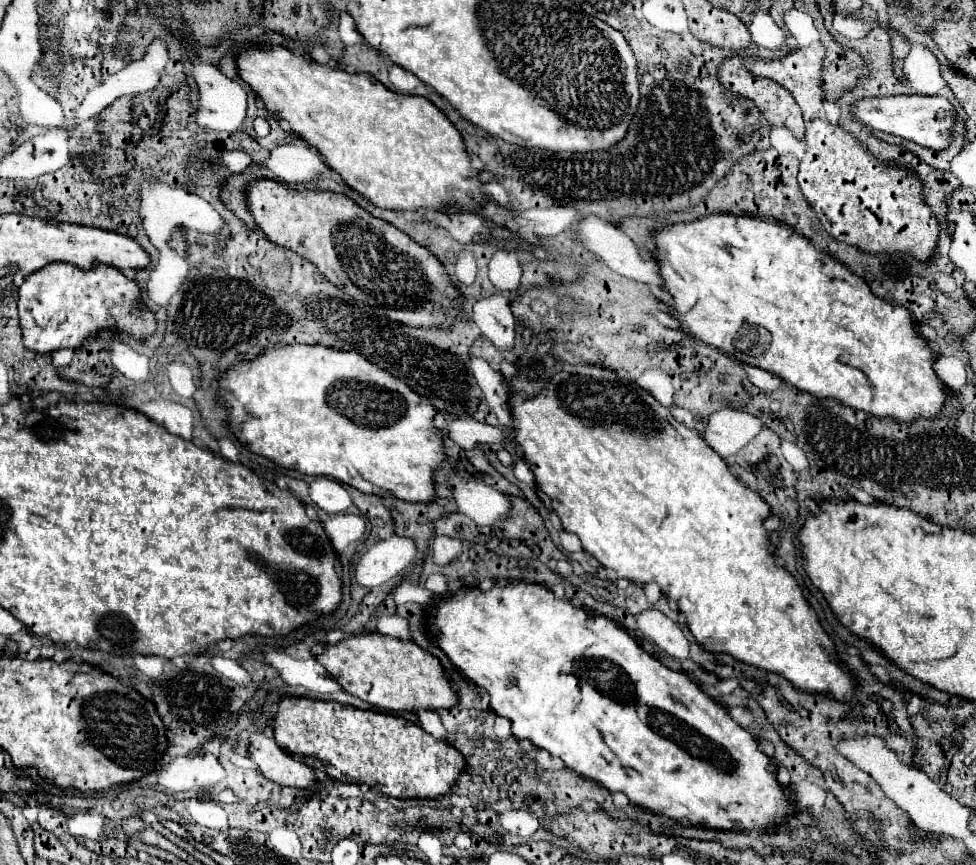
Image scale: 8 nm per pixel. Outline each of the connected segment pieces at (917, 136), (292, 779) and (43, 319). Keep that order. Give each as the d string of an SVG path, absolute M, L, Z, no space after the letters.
M896 95L896 97L862 99L854 105L854 115L860 123L876 131L910 139L934 151L942 151L952 143L952 131L956 123L956 111L952 103L944 97L928 97L928 95Z
M266 735L250 737L250 759L260 767L262 775L284 787L314 789L316 775L306 763L294 759L288 751L278 747L278 743Z
M50 263L40 271L34 271L26 277L26 281L18 289L18 315L20 327L24 335L24 345L34 353L52 353L58 349L78 349L88 341L94 341L102 331L116 331L126 333L136 339L146 339L156 333L156 313L138 299L144 295L136 281L122 275L118 269L96 265L90 271L82 271L70 263Z

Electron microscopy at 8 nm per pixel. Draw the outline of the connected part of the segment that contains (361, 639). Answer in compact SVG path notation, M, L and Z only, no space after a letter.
M368 633L328 645L328 649L316 657L346 693L388 713L420 709L438 711L450 709L460 701L440 661L414 641L398 641L388 635Z

